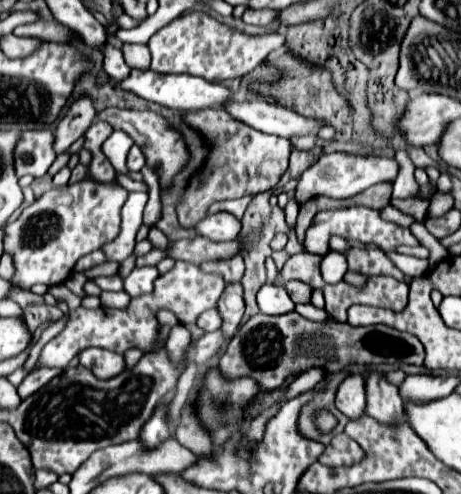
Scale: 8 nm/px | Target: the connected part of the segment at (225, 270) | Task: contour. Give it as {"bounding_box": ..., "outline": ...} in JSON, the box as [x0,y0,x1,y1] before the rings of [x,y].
{"bounding_box":[201,257,245,283],"outline":[[[233,257],[233,259],[227,259],[227,261],[215,261],[215,263],[203,263],[201,269],[205,273],[219,273],[225,283],[237,283],[241,281],[243,277],[243,271],[245,271],[245,265],[243,265],[243,257]]]}

